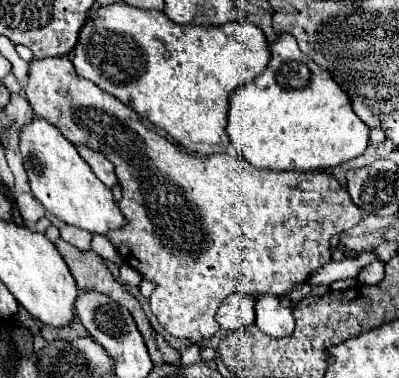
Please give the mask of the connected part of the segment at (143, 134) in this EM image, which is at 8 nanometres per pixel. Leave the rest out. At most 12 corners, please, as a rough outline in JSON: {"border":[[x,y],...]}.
{"border":[[67,56],[25,96],[115,164],[109,240],[177,338],[291,292],[361,210],[327,172],[193,156]]}

